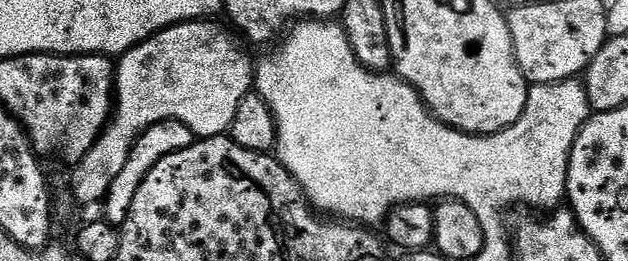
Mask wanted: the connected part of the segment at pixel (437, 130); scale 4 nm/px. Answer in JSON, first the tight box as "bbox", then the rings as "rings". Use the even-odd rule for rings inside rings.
{"bbox":[255,17,591,243],"rings":[[[309,17],[309,18],[306,18],[306,19],[305,19],[305,20],[304,20],[304,21],[297,21],[297,22],[294,22],[294,23],[293,23],[293,24],[292,24],[292,26],[290,26],[290,27],[289,27],[289,28],[288,28],[288,31],[287,31],[287,34],[286,34],[286,35],[285,35],[285,36],[284,36],[284,38],[285,38],[285,37],[286,37],[286,39],[285,39],[285,44],[283,44],[283,45],[282,45],[282,47],[281,47],[281,48],[279,48],[279,49],[278,49],[278,51],[273,51],[273,52],[271,52],[271,53],[270,53],[270,55],[269,55],[269,56],[267,56],[267,57],[266,57],[266,59],[265,59],[265,60],[263,60],[263,61],[262,61],[262,63],[260,63],[260,62],[258,62],[258,63],[257,63],[257,64],[256,64],[256,67],[255,67],[255,91],[256,91],[256,94],[258,94],[258,95],[261,95],[261,96],[263,96],[263,97],[264,97],[264,98],[265,98],[265,104],[266,104],[266,105],[268,105],[268,106],[269,106],[269,108],[270,108],[270,109],[271,109],[271,113],[272,113],[272,114],[273,114],[273,120],[274,120],[274,121],[275,121],[275,125],[276,125],[276,126],[277,126],[277,145],[276,145],[276,148],[275,148],[275,155],[276,155],[276,158],[278,158],[278,159],[280,159],[280,161],[281,161],[281,164],[283,164],[283,166],[284,166],[284,167],[286,167],[286,168],[287,168],[287,169],[288,169],[288,170],[289,170],[289,172],[290,172],[290,173],[291,173],[291,177],[292,177],[292,178],[293,178],[293,180],[295,180],[295,182],[297,182],[297,183],[298,183],[298,185],[300,185],[300,186],[301,186],[301,189],[302,189],[302,192],[303,192],[303,194],[304,194],[304,196],[305,196],[305,198],[306,198],[306,199],[308,199],[308,200],[309,200],[309,202],[310,202],[310,204],[312,204],[312,206],[313,206],[313,207],[314,207],[314,208],[316,208],[316,210],[317,210],[317,211],[318,211],[318,212],[321,212],[321,213],[324,213],[324,214],[325,214],[325,215],[326,215],[326,216],[329,216],[329,217],[336,217],[336,218],[338,218],[338,219],[340,219],[340,220],[342,220],[342,221],[348,221],[348,222],[351,222],[351,223],[355,223],[355,224],[358,224],[358,225],[381,225],[381,224],[384,224],[384,221],[385,221],[385,218],[387,218],[387,217],[388,217],[388,216],[389,216],[389,211],[390,211],[390,210],[391,210],[391,209],[392,209],[392,208],[393,208],[393,207],[397,207],[397,206],[399,206],[399,204],[401,204],[401,203],[424,203],[424,202],[426,202],[426,201],[444,201],[444,200],[447,200],[447,199],[458,199],[458,200],[459,200],[459,202],[461,202],[461,203],[465,203],[465,204],[466,204],[466,205],[467,205],[467,209],[471,209],[471,213],[475,213],[475,216],[477,216],[477,218],[478,218],[478,219],[479,219],[479,224],[480,224],[480,225],[482,225],[482,229],[483,229],[483,237],[486,237],[486,235],[489,235],[489,243],[493,243],[493,235],[501,235],[501,230],[503,230],[503,229],[504,229],[504,228],[505,228],[505,227],[507,227],[507,220],[505,220],[505,211],[509,211],[509,210],[511,210],[511,209],[512,209],[512,207],[517,207],[517,206],[519,206],[519,205],[520,205],[520,203],[526,203],[526,205],[527,205],[527,206],[529,206],[529,207],[549,207],[549,208],[548,208],[548,209],[553,209],[553,208],[556,208],[556,207],[557,207],[557,206],[558,206],[558,204],[560,204],[560,203],[557,203],[557,202],[559,202],[559,201],[560,201],[560,199],[561,199],[561,202],[562,202],[562,200],[564,200],[564,199],[565,199],[565,198],[566,198],[566,195],[567,195],[567,188],[568,188],[568,185],[569,185],[569,154],[570,154],[570,153],[571,153],[571,149],[572,149],[572,148],[573,148],[573,146],[574,146],[574,145],[575,145],[575,141],[576,141],[576,140],[577,140],[577,134],[578,134],[578,133],[579,133],[579,132],[581,132],[581,126],[583,126],[583,124],[584,124],[584,123],[586,123],[586,121],[588,121],[588,119],[589,119],[589,116],[590,116],[590,114],[591,114],[591,108],[590,108],[590,106],[589,106],[589,98],[588,98],[588,97],[587,97],[587,93],[586,93],[586,92],[585,92],[585,84],[584,84],[584,82],[581,82],[581,81],[578,81],[578,80],[577,80],[577,79],[576,79],[576,78],[572,78],[572,79],[564,79],[564,81],[562,81],[562,83],[538,83],[538,84],[536,84],[536,85],[533,85],[533,86],[530,86],[530,88],[529,88],[529,96],[528,96],[528,97],[527,97],[527,105],[526,105],[526,106],[525,106],[525,108],[524,108],[524,109],[523,109],[523,113],[522,113],[522,114],[521,114],[521,116],[520,116],[520,117],[519,117],[519,121],[515,121],[515,125],[511,125],[511,126],[510,126],[510,127],[508,127],[508,128],[507,128],[507,129],[503,129],[503,130],[502,130],[502,131],[497,131],[497,132],[496,132],[496,133],[494,133],[494,135],[467,135],[467,134],[465,134],[465,132],[463,132],[463,131],[457,131],[457,130],[456,130],[456,129],[455,129],[455,128],[454,128],[454,127],[449,127],[449,126],[448,126],[448,125],[446,125],[446,123],[442,123],[442,122],[441,122],[441,120],[440,120],[440,119],[438,119],[438,118],[437,118],[437,116],[436,116],[436,115],[434,115],[434,114],[433,114],[433,112],[432,112],[432,111],[430,111],[430,110],[429,110],[429,108],[428,108],[428,107],[426,107],[426,105],[425,105],[425,102],[424,102],[424,101],[422,101],[422,100],[421,100],[421,97],[420,97],[420,95],[418,95],[418,94],[416,94],[416,93],[413,93],[413,94],[410,94],[410,91],[411,91],[411,88],[410,88],[410,86],[409,86],[409,84],[408,84],[408,83],[406,83],[406,82],[405,82],[405,80],[404,80],[404,79],[402,79],[402,78],[400,78],[400,77],[398,77],[398,76],[397,76],[397,75],[396,75],[396,74],[393,74],[393,73],[378,73],[378,72],[375,72],[375,71],[369,71],[369,70],[368,70],[368,69],[366,69],[366,67],[365,67],[365,66],[364,66],[364,65],[363,65],[363,64],[361,64],[361,63],[358,63],[358,61],[357,61],[357,58],[356,58],[356,57],[355,57],[355,53],[354,53],[354,52],[353,52],[353,50],[352,50],[352,49],[351,49],[351,45],[350,45],[350,44],[349,44],[349,38],[348,38],[348,37],[347,37],[347,33],[346,33],[346,32],[345,32],[345,28],[344,28],[344,26],[342,26],[342,24],[341,24],[341,23],[340,23],[340,22],[337,22],[337,21],[330,21],[330,20],[329,20],[329,19],[328,19],[328,18],[325,18],[325,17]],[[407,93],[408,93],[408,94],[410,94],[410,96],[411,96],[411,97],[410,97],[410,99],[409,99],[409,111],[397,111],[397,95],[405,95],[405,94],[407,94]]]}

